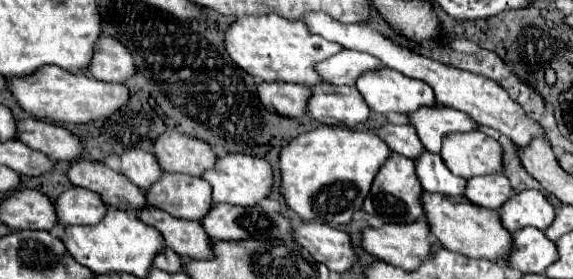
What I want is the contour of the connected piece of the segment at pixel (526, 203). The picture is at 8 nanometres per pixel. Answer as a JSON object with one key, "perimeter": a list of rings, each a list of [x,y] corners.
{"perimeter":[[[521,191],[499,211],[501,223],[509,233],[517,233],[517,229],[529,225],[545,231],[553,223],[555,215],[555,207],[541,191]]]}

